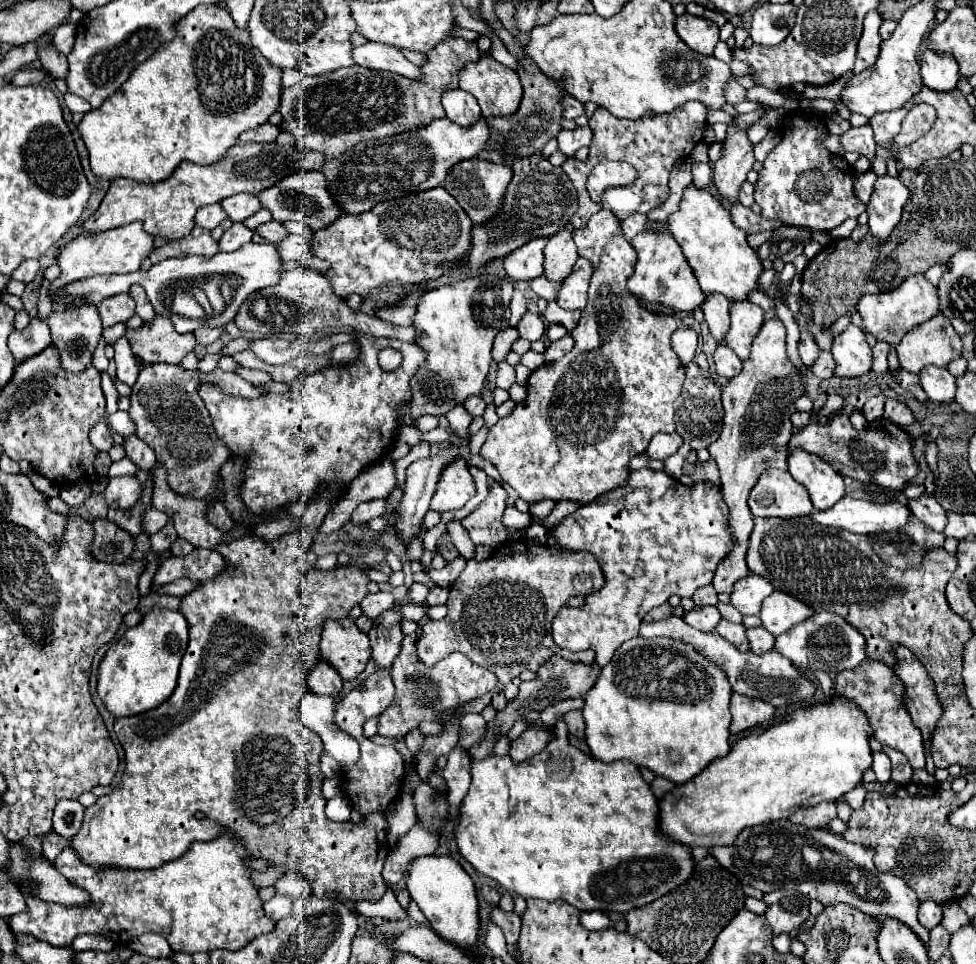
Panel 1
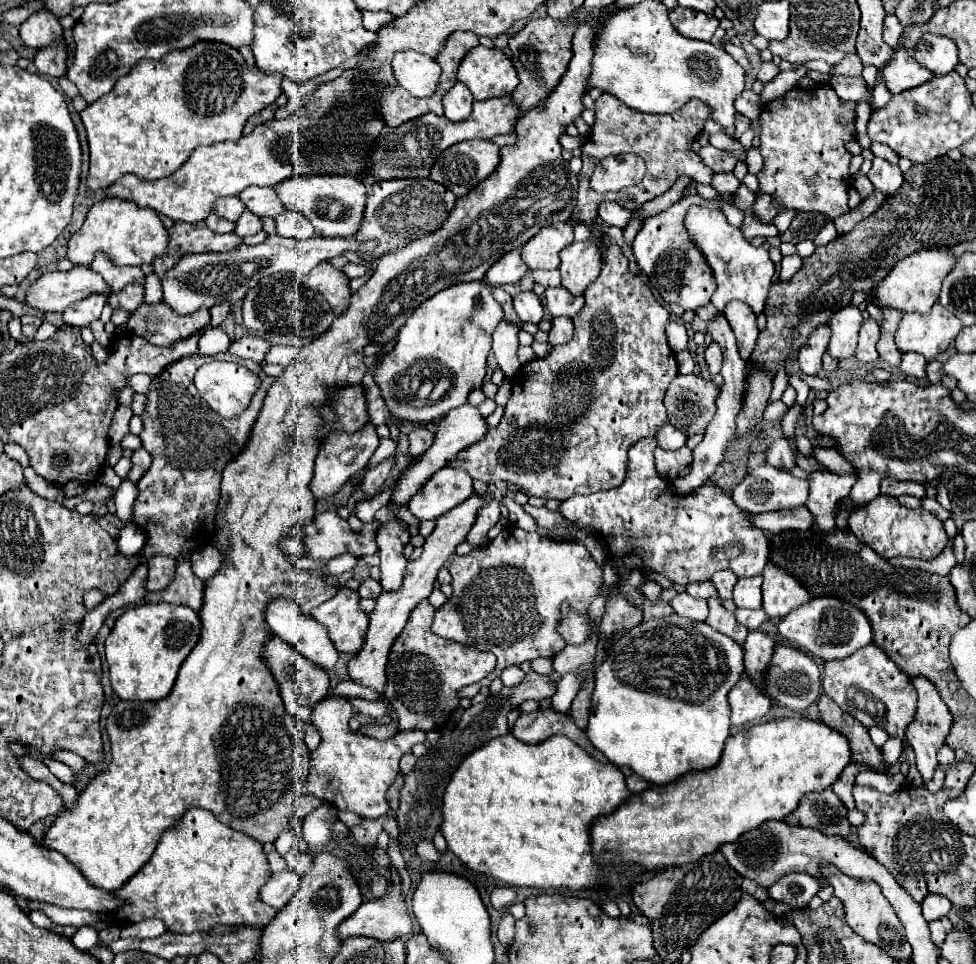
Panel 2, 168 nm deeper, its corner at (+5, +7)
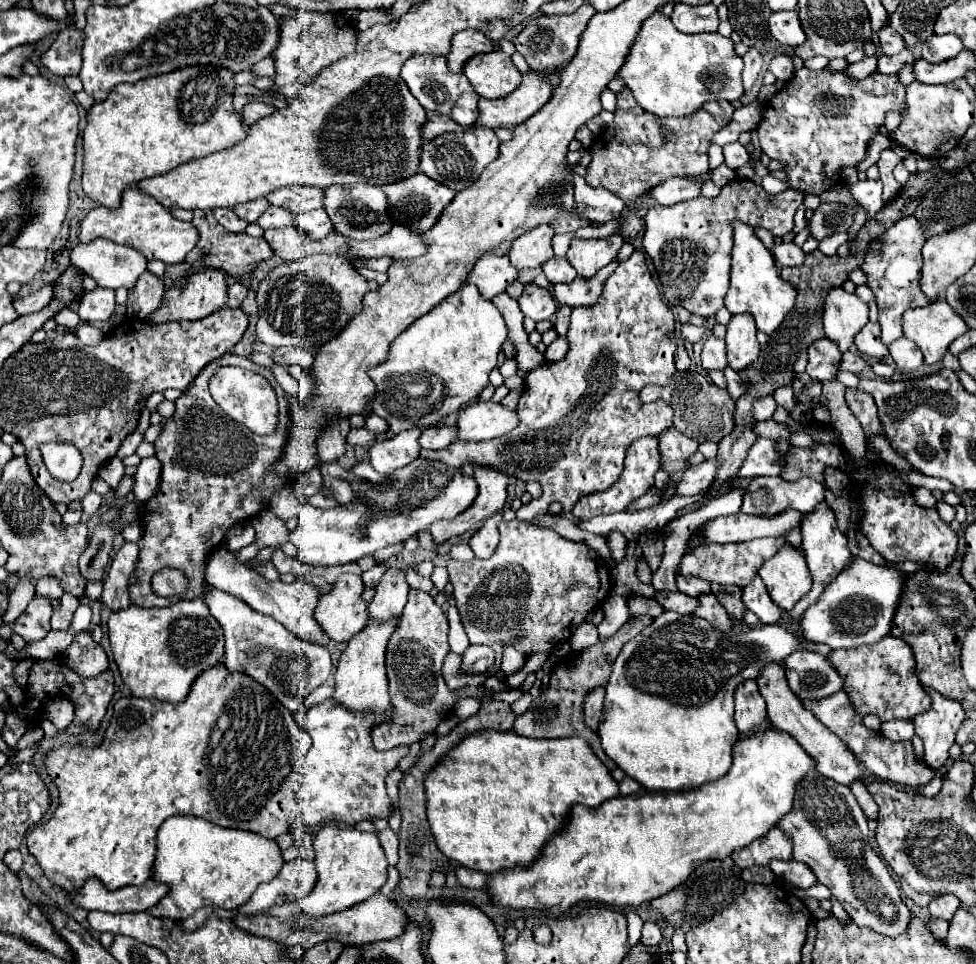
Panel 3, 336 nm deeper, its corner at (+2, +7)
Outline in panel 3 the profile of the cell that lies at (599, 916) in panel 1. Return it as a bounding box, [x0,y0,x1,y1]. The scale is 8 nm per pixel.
[625,912,643,946]

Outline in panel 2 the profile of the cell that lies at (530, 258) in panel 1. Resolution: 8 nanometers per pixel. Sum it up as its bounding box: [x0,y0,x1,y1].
[484,248,528,286]

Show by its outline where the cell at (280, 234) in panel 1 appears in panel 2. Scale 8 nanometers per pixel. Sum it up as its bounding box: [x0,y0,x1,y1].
[274,212,316,238]

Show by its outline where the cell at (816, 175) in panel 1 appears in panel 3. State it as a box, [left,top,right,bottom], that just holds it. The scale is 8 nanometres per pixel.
[757,66,907,196]

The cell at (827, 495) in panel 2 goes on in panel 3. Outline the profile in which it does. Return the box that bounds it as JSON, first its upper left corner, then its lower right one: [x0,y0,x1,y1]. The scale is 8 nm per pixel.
[789,504,851,618]

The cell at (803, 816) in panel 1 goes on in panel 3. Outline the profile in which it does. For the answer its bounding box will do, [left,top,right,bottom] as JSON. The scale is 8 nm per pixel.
[777,770,911,936]

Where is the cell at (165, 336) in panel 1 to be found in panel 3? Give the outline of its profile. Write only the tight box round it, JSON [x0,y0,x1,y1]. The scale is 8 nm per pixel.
[149,268,227,324]

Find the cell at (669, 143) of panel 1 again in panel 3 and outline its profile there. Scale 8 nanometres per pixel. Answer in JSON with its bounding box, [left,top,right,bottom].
[587,88,733,210]

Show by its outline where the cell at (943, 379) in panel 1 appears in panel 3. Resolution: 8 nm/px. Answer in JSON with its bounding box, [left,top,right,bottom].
[889,336,923,370]

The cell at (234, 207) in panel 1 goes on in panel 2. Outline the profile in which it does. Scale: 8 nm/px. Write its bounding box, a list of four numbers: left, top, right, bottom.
[238,186,284,216]

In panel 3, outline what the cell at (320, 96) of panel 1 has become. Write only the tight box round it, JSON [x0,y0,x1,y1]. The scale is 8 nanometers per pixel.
[447,30,495,72]

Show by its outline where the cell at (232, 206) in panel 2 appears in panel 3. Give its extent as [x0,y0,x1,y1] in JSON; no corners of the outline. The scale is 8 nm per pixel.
[233,198,269,222]

